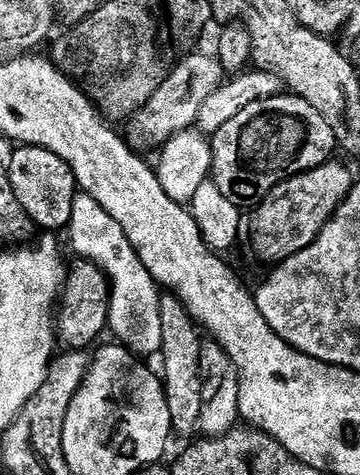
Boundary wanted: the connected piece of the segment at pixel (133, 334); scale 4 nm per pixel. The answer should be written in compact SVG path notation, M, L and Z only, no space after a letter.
M78 193L67 234L77 252L75 254L80 259L93 261L108 278L111 290L109 328L112 333L115 331L114 339L140 358L161 353L161 288L136 254L125 230L93 198L86 193Z

